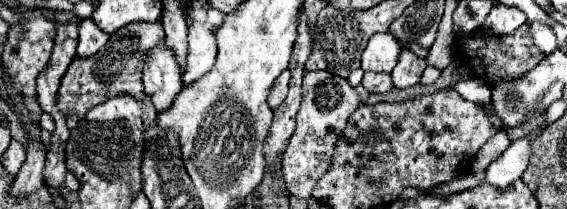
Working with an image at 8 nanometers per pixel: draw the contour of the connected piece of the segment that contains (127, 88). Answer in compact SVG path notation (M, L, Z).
M132 22L118 32L114 32L108 40L108 44L90 58L74 58L68 66L60 90L58 90L58 108L64 114L76 114L78 118L84 118L88 108L94 104L106 102L112 96L118 94L132 94L136 98L142 98L142 66L144 56L148 50L158 46L164 40L164 28L162 22Z

